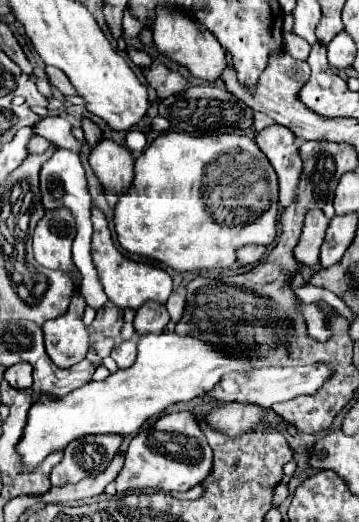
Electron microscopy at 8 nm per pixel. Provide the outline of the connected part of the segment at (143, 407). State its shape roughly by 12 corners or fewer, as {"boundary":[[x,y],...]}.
{"boundary":[[138,337],[104,381],[30,407],[36,467],[84,435],[136,435],[174,403],[246,373],[248,343]]}

